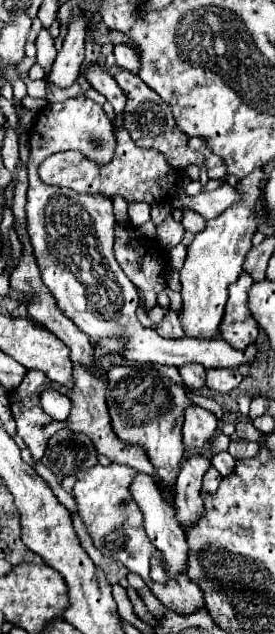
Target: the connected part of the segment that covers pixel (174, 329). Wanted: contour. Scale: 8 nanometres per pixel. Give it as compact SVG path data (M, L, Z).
M167 309L167 315L163 317L163 321L157 325L157 329L155 329L159 335L163 335L163 337L183 337L183 329L181 329L181 325L179 325L179 315L175 313L175 311L171 311L171 309Z

